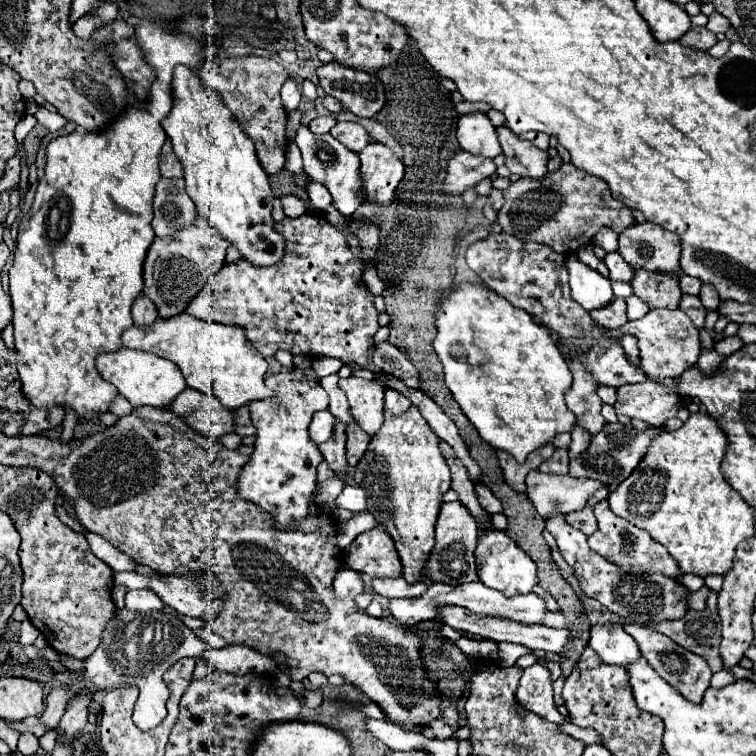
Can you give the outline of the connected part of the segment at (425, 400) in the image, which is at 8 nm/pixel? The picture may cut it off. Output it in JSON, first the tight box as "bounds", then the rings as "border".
{"bounds":[385,376,479,482],"border":[[[385,376],[387,378],[387,388],[395,388],[397,392],[403,392],[403,396],[407,396],[425,416],[425,420],[429,422],[429,426],[433,428],[433,432],[445,440],[449,446],[455,448],[455,454],[461,458],[461,462],[465,464],[465,468],[469,470],[469,476],[473,482],[477,482],[477,476],[479,476],[479,466],[471,460],[469,452],[467,452],[467,446],[465,442],[461,440],[459,432],[457,432],[457,426],[453,424],[453,420],[421,390],[415,390],[415,388],[407,388],[403,384],[403,380],[395,380],[393,376]]]}

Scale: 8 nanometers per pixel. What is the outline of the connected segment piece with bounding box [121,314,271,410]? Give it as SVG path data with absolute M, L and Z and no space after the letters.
M179 314L169 320L157 318L155 324L147 328L131 326L123 332L121 340L125 348L153 352L175 362L185 376L187 386L205 394L215 394L219 402L229 410L235 410L253 400L267 398L271 394L263 380L267 372L267 362L247 340L245 328L223 326L205 320L199 322L199 318L191 314Z

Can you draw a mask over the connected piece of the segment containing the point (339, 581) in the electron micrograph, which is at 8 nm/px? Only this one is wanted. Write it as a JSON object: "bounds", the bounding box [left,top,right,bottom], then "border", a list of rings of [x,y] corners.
{"bounds":[333,570,363,598],"border":[[[339,570],[333,582],[333,590],[339,598],[355,598],[363,592],[363,582],[355,570]]]}

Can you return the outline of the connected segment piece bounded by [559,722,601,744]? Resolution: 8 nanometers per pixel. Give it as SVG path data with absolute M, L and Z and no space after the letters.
M569 722L569 724L561 724L559 726L563 732L571 732L571 734L575 734L581 742L585 742L585 744L589 744L589 742L601 742L601 736L593 730L593 728L581 728L581 726L577 726L577 724L573 724L573 722Z

